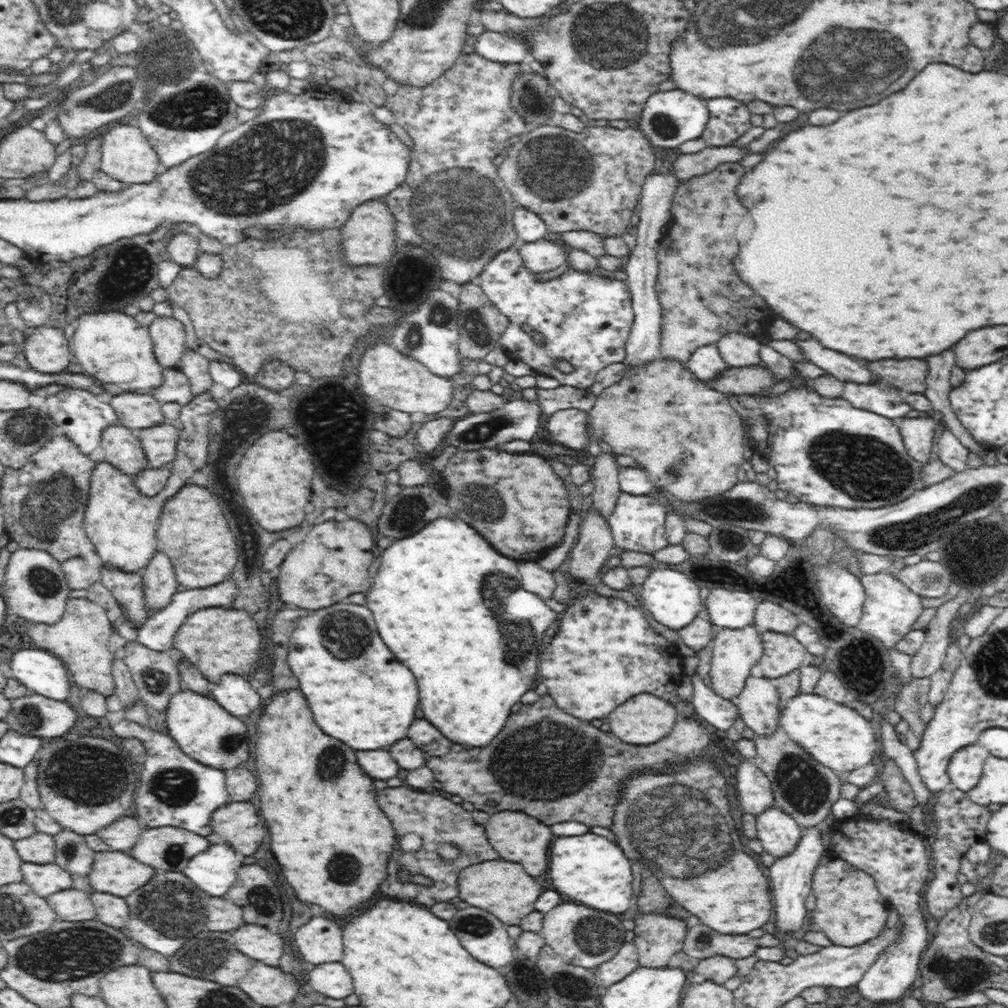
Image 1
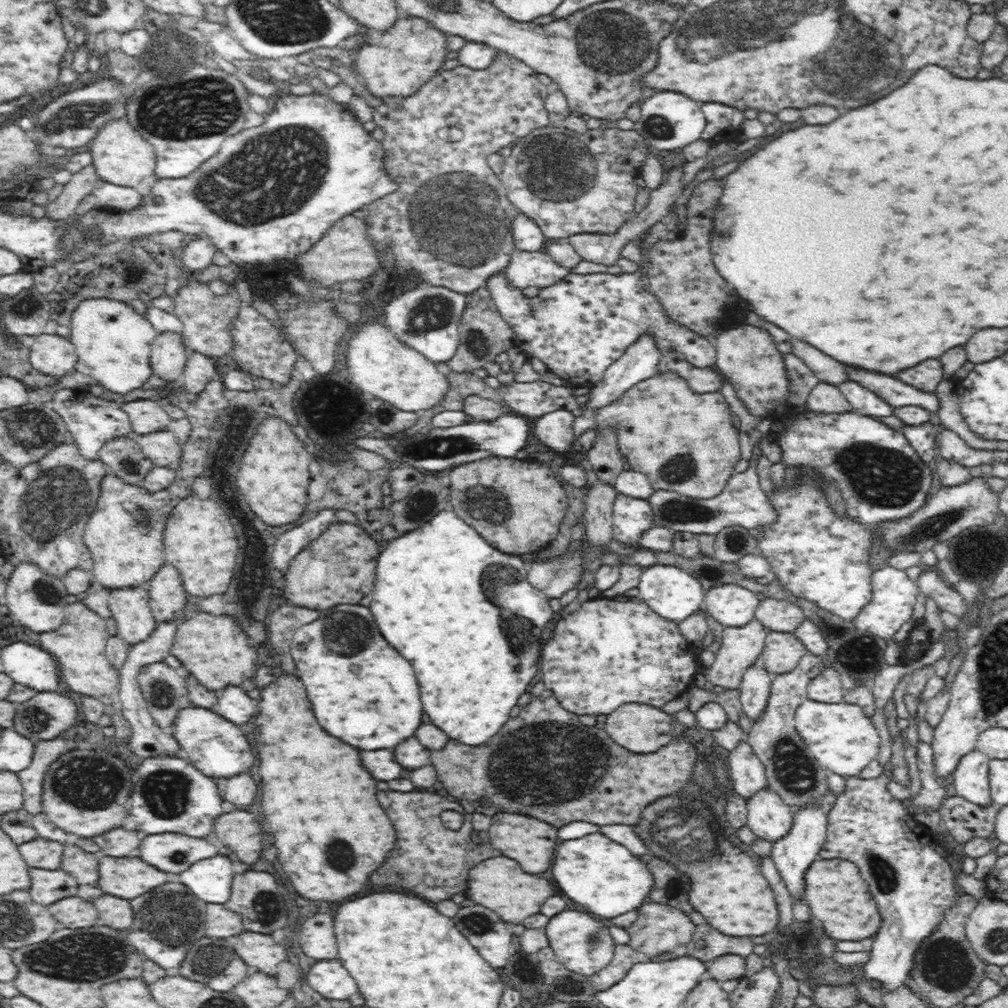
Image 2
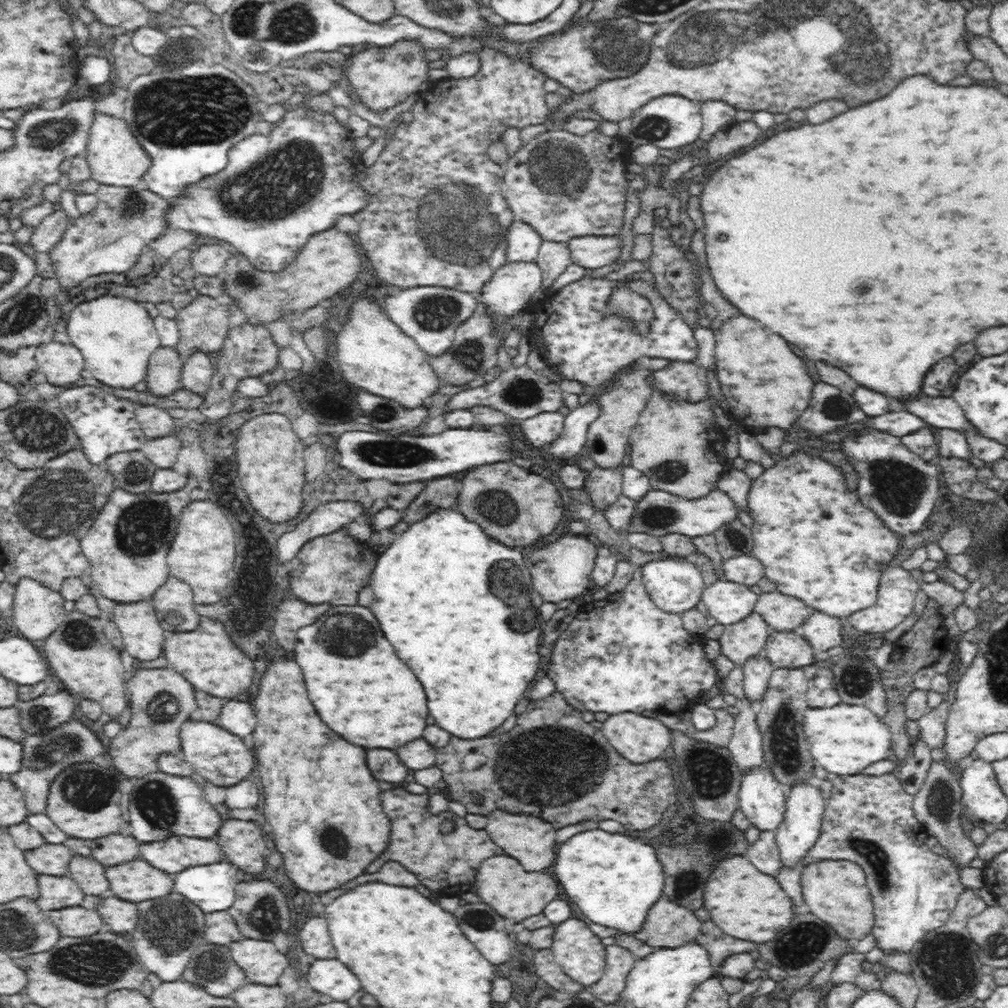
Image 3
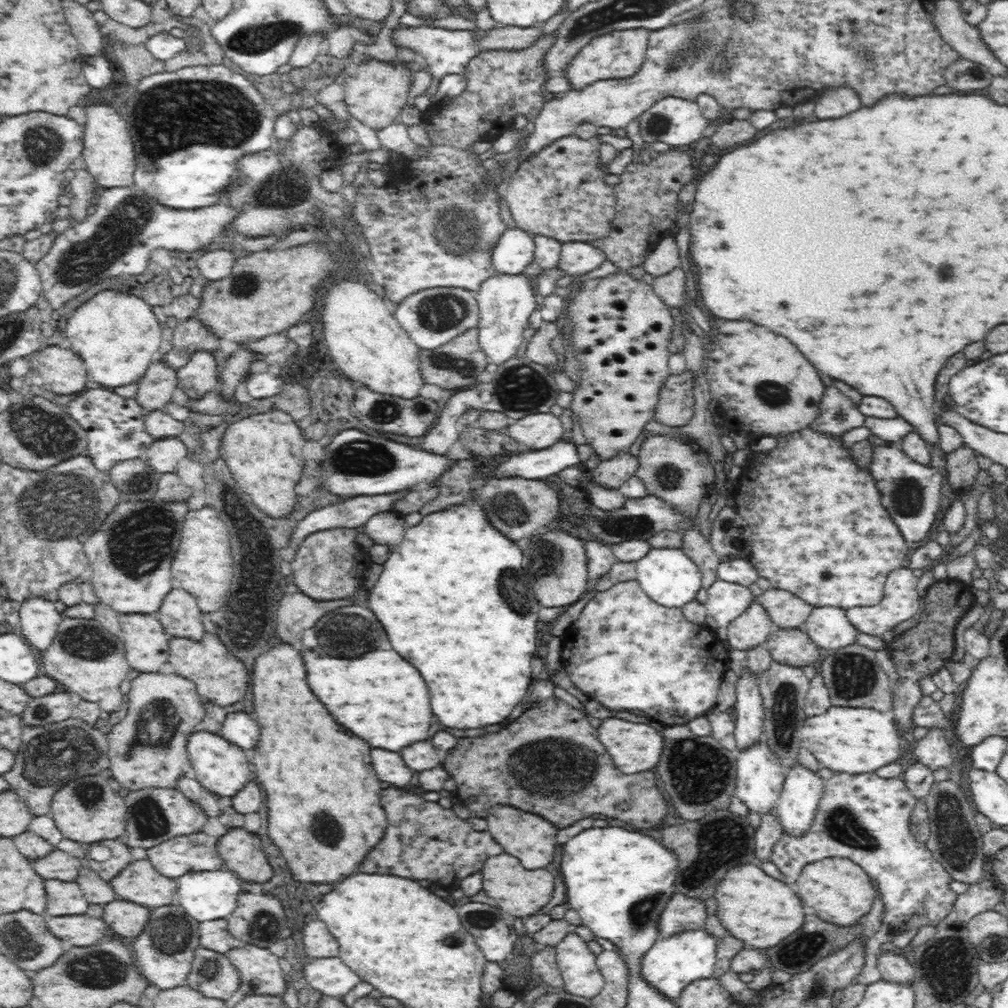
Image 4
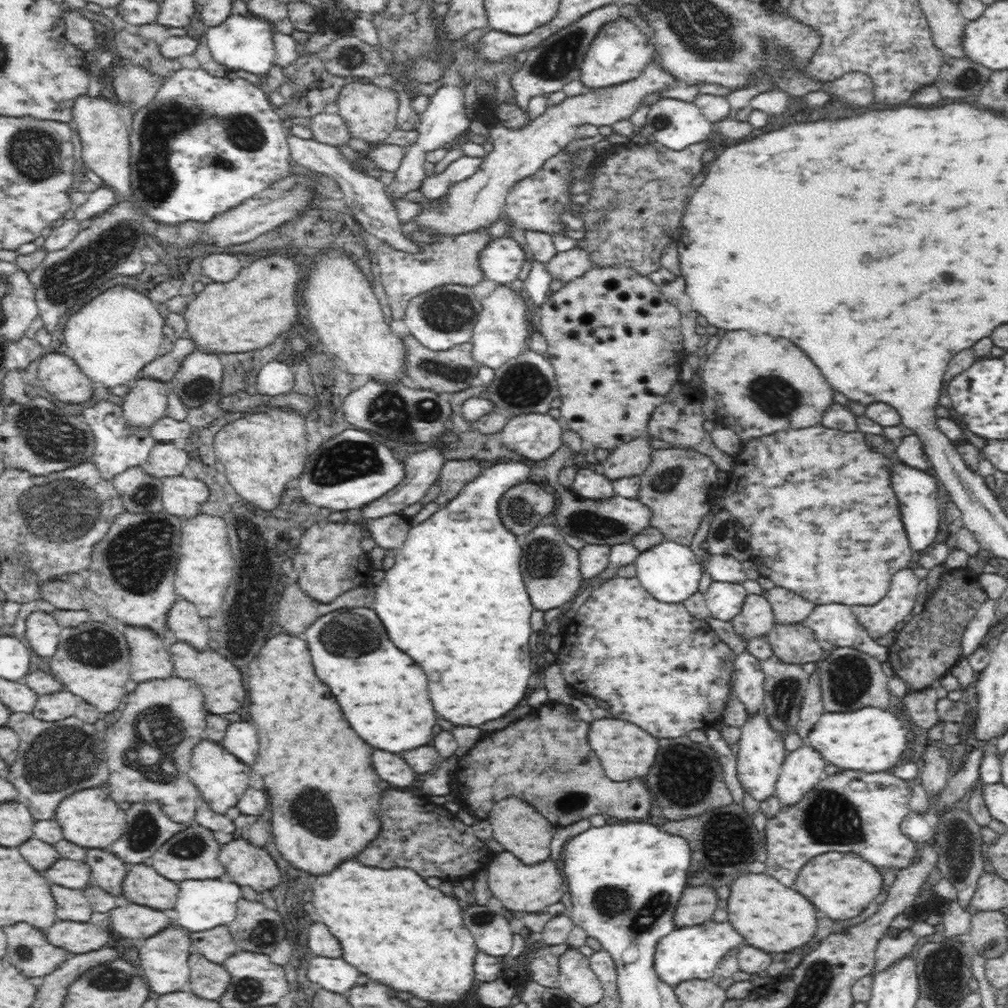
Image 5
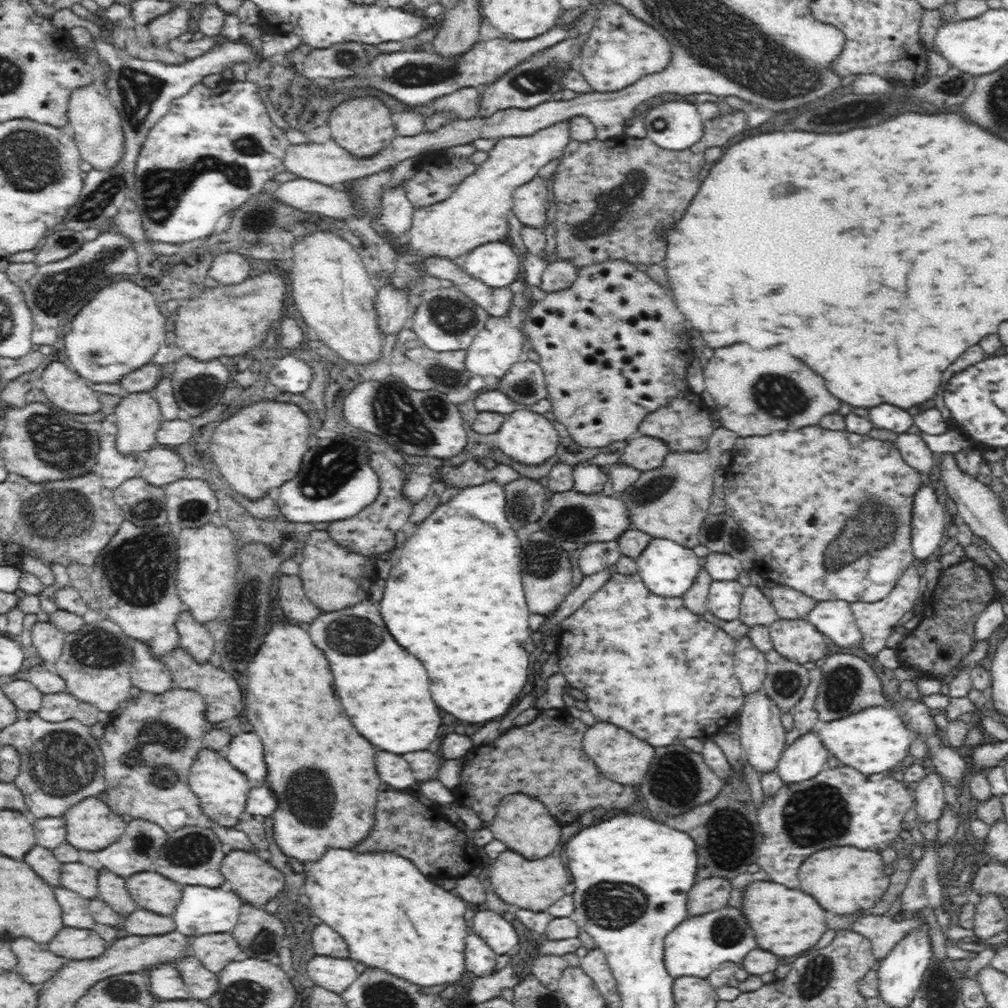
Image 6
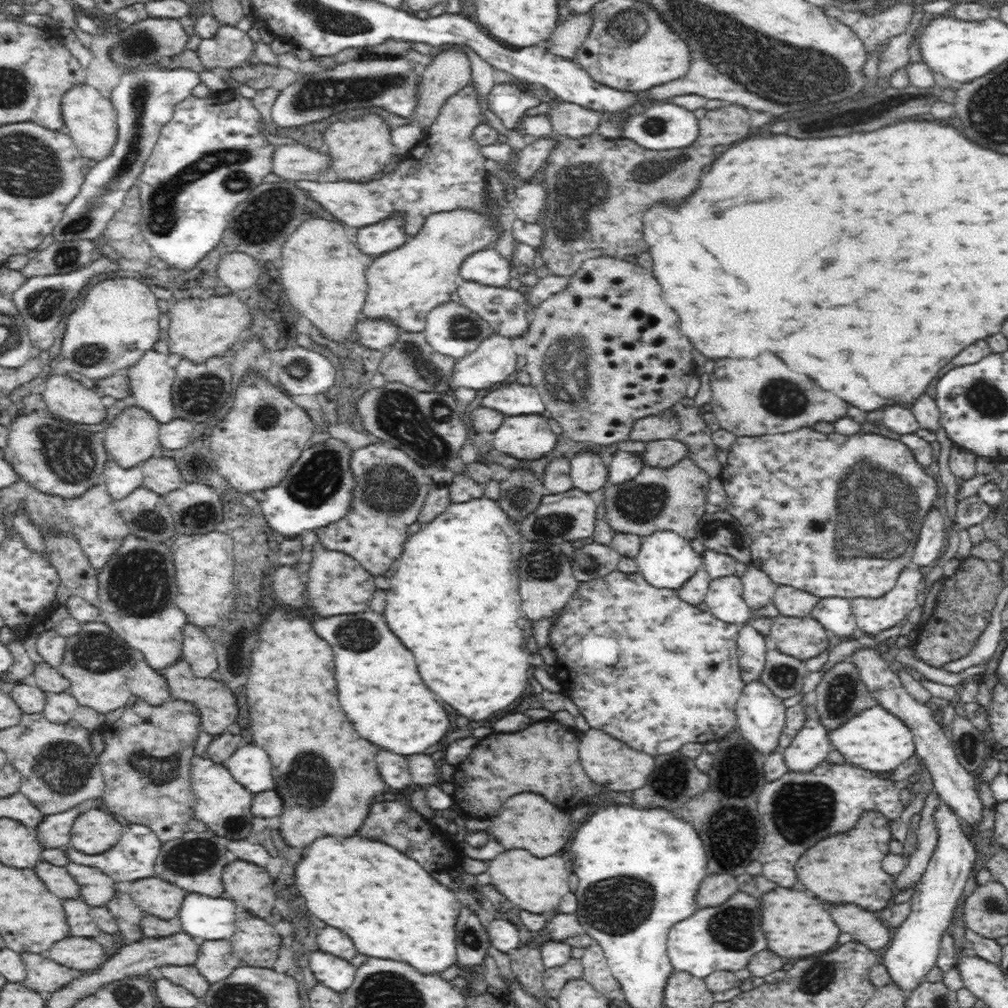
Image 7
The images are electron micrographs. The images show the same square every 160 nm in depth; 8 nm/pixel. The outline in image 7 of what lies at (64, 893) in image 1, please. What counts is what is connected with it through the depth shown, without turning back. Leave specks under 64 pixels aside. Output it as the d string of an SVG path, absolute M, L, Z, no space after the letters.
M75 936L60 940L42 956L80 975L97 971L108 958L97 939Z

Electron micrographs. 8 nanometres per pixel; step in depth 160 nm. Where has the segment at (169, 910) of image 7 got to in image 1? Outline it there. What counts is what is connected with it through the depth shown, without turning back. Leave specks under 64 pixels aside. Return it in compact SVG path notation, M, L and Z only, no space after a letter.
M98 851L87 874L93 891L126 898L156 874L155 868L138 862L122 851Z

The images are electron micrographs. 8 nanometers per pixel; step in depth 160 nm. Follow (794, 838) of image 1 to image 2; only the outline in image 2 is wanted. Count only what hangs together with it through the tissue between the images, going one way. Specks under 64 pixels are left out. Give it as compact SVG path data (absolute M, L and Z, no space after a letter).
M768 786L747 800L747 826L758 839L768 840L771 844L786 836L794 822L795 813Z

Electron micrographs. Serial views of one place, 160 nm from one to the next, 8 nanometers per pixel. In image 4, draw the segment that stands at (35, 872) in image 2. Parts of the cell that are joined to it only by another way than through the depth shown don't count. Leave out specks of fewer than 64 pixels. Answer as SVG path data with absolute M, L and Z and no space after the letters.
M45 880L48 904L46 913L50 916L80 916L87 914L91 905L86 900L80 885L62 882L61 880Z

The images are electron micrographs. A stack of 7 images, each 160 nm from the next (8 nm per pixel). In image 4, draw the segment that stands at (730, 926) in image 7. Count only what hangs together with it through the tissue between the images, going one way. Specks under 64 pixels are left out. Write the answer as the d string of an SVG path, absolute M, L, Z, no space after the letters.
M704 928L662 936L641 960L641 972L650 985L674 1001L688 984L714 977L717 950L716 938Z

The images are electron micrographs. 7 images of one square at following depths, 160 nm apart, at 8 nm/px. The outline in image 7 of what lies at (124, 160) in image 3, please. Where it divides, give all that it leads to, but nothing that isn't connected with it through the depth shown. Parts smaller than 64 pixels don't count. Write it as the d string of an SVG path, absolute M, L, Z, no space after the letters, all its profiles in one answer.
M86 84L70 88L61 98L64 134L70 136L78 153L86 160L100 162L110 156L117 137L117 114L109 98Z

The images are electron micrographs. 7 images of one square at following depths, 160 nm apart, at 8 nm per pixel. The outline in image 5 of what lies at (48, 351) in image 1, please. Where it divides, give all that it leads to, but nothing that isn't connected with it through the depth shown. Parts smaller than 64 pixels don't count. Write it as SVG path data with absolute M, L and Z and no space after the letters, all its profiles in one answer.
M60 352L46 354L46 358L40 359L36 379L40 382L40 390L42 392L52 394L56 400L60 400L64 404L84 404L94 394L91 380L76 366L73 359Z

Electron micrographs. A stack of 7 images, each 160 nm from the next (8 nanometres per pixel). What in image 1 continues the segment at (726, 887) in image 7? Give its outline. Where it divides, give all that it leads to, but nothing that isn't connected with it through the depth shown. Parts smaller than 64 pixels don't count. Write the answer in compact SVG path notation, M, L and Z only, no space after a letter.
M639 914L635 923L633 943L639 952L639 967L666 968L670 958L683 950L687 933L684 919Z

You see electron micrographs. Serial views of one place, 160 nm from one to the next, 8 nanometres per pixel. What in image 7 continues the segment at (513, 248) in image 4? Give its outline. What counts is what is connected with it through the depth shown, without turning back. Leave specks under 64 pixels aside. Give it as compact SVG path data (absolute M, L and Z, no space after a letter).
M494 248L474 252L464 260L459 270L460 281L476 282L495 288L508 286L510 282L510 261Z

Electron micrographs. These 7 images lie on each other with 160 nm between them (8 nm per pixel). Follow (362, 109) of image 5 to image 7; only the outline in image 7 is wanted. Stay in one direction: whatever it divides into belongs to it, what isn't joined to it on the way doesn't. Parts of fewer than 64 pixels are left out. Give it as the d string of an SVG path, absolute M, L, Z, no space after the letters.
M368 114L360 120L336 121L324 131L324 144L328 148L330 168L342 181L363 184L372 180L394 160L395 147L392 145L391 133L384 120L378 114Z

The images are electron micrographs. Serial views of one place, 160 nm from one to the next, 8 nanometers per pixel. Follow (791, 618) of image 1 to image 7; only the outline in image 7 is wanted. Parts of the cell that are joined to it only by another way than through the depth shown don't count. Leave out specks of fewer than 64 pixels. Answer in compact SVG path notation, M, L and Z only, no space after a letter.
M778 585L773 603L782 616L808 617L820 599L818 596L794 587Z

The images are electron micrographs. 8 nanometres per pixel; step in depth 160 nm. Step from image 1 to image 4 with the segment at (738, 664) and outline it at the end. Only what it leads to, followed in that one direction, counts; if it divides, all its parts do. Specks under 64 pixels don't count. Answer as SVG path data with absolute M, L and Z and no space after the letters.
M754 598L750 606L728 624L726 649L747 651L762 645L775 628L766 609Z

